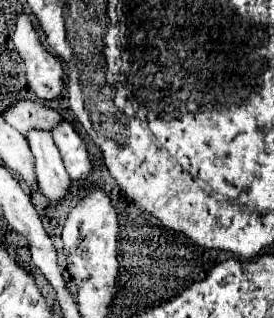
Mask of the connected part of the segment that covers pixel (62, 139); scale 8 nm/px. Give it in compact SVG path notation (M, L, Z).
M61 121L53 129L53 139L61 151L67 173L71 175L73 181L83 185L91 173L91 159L83 139L73 131L73 127L67 121Z

